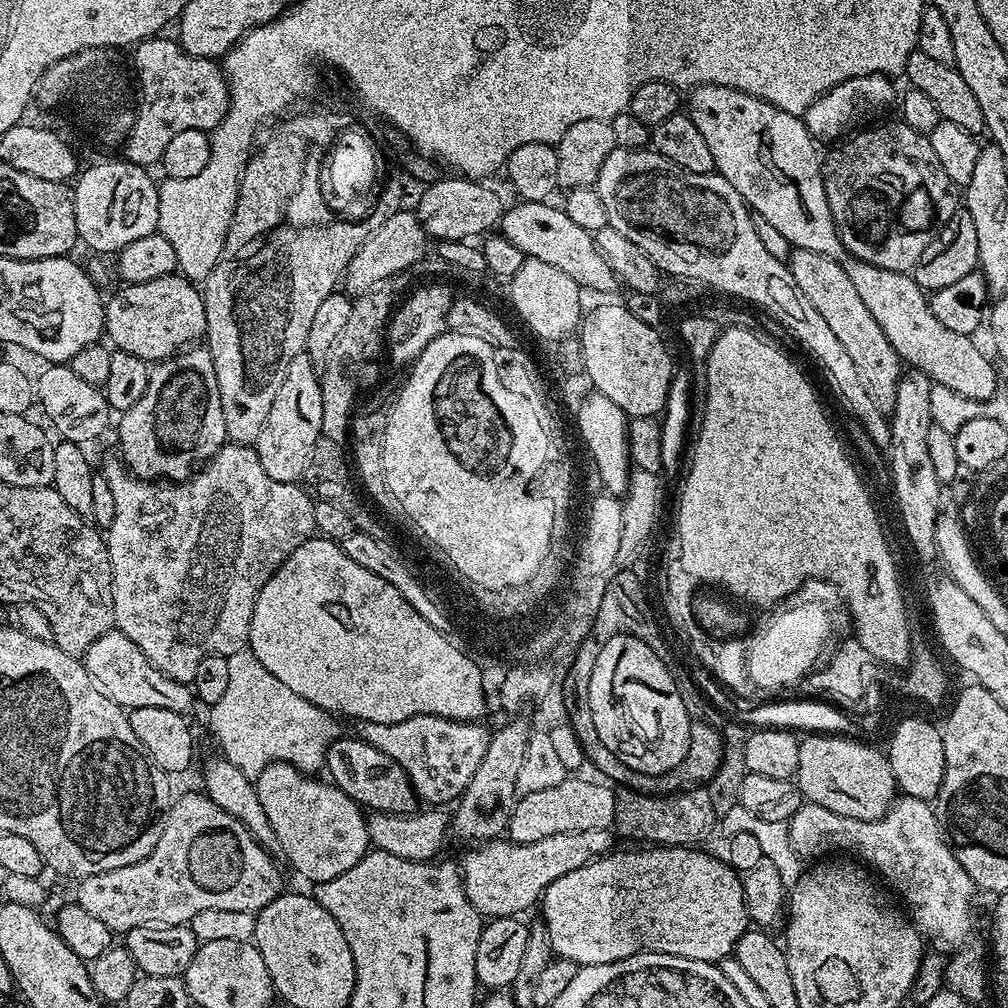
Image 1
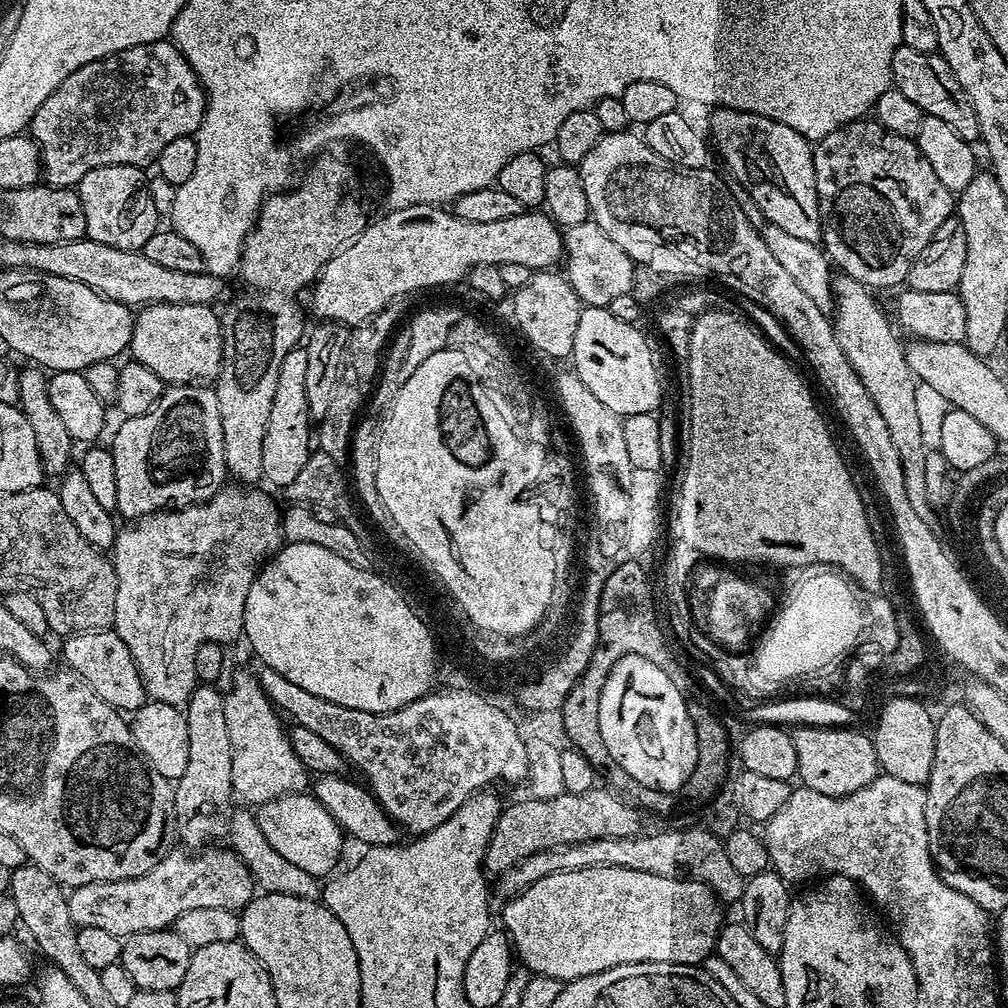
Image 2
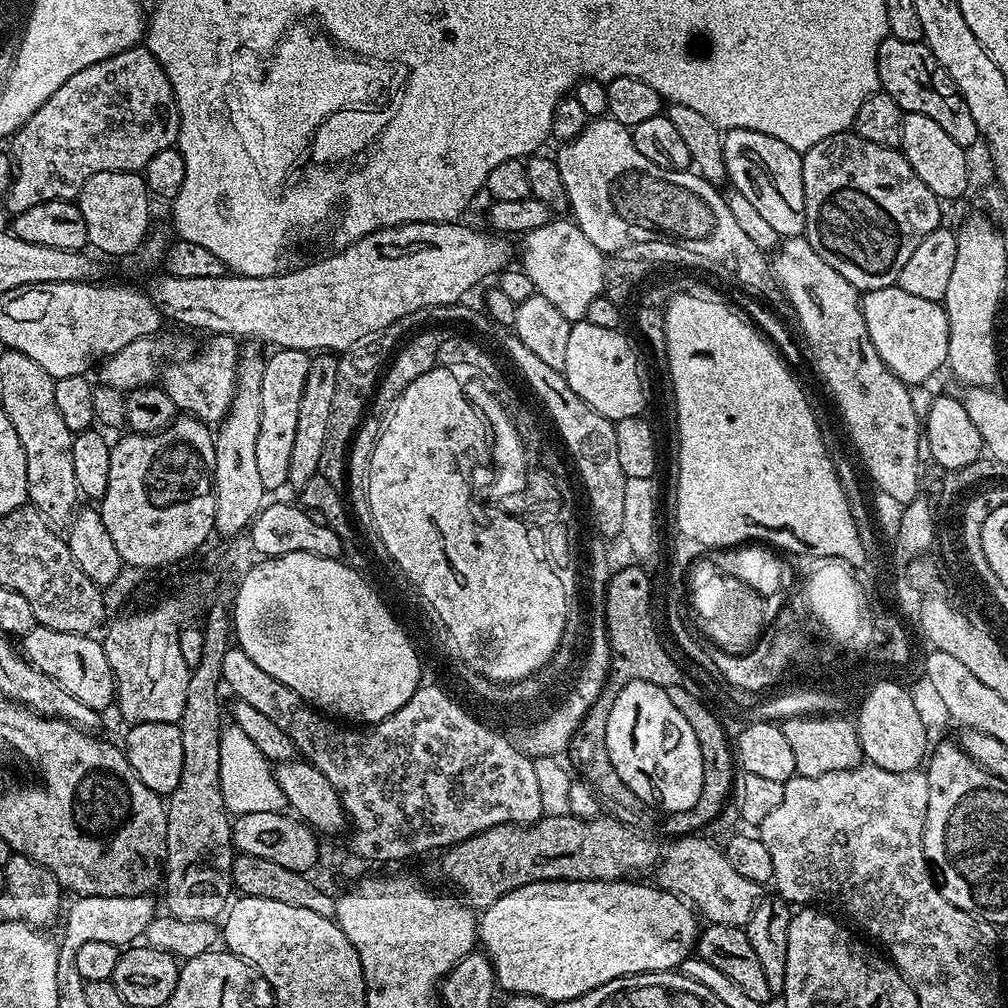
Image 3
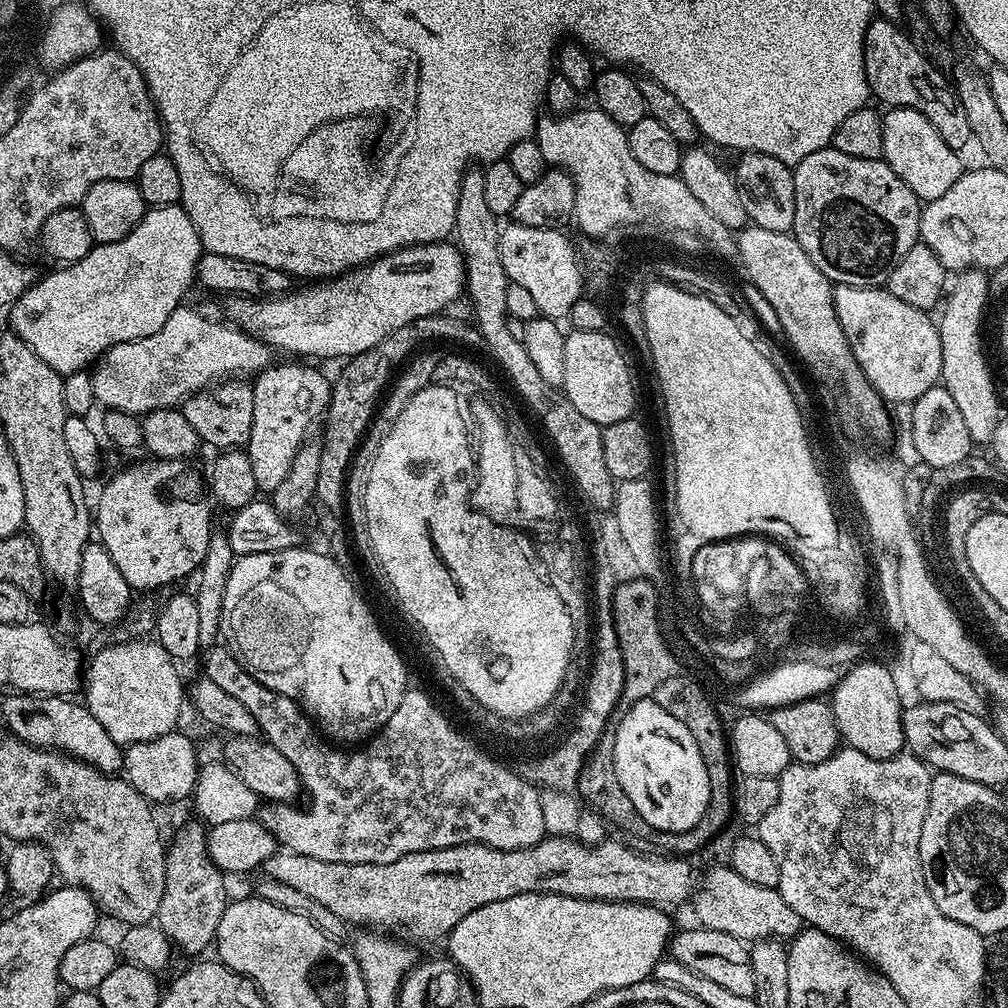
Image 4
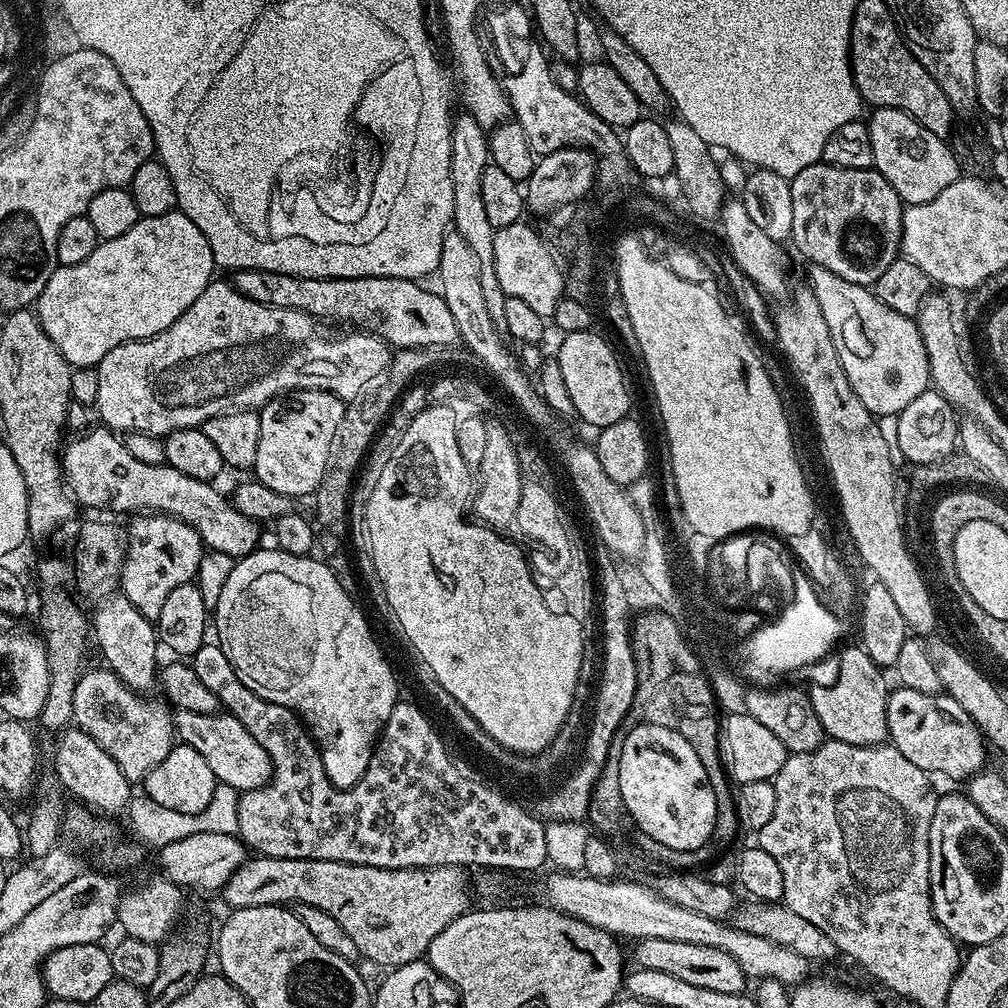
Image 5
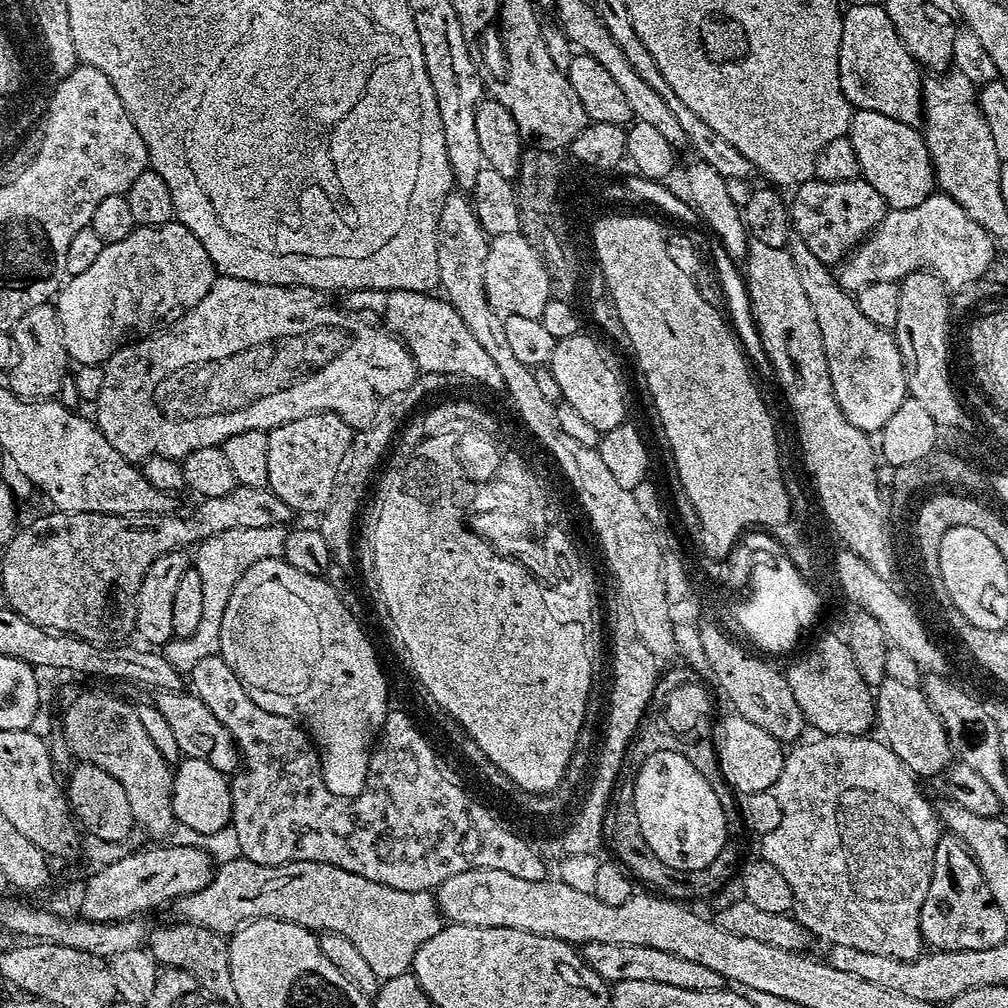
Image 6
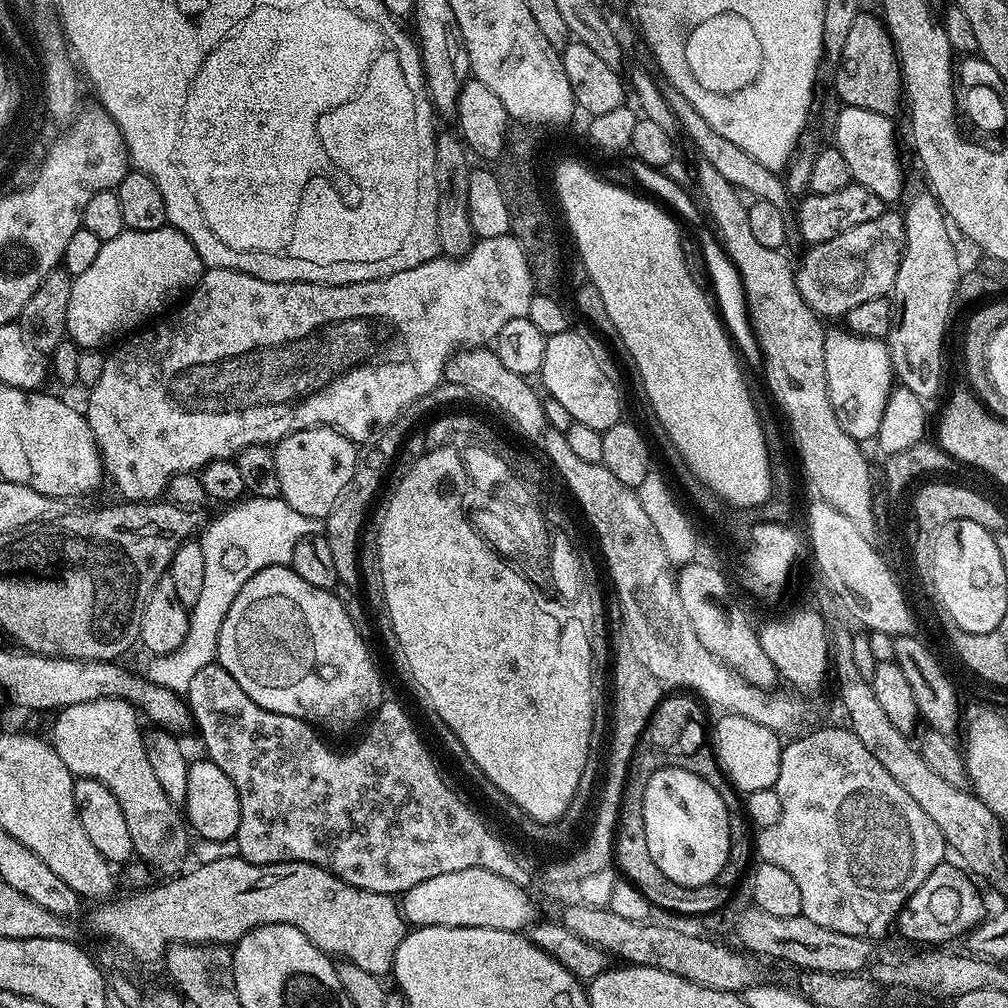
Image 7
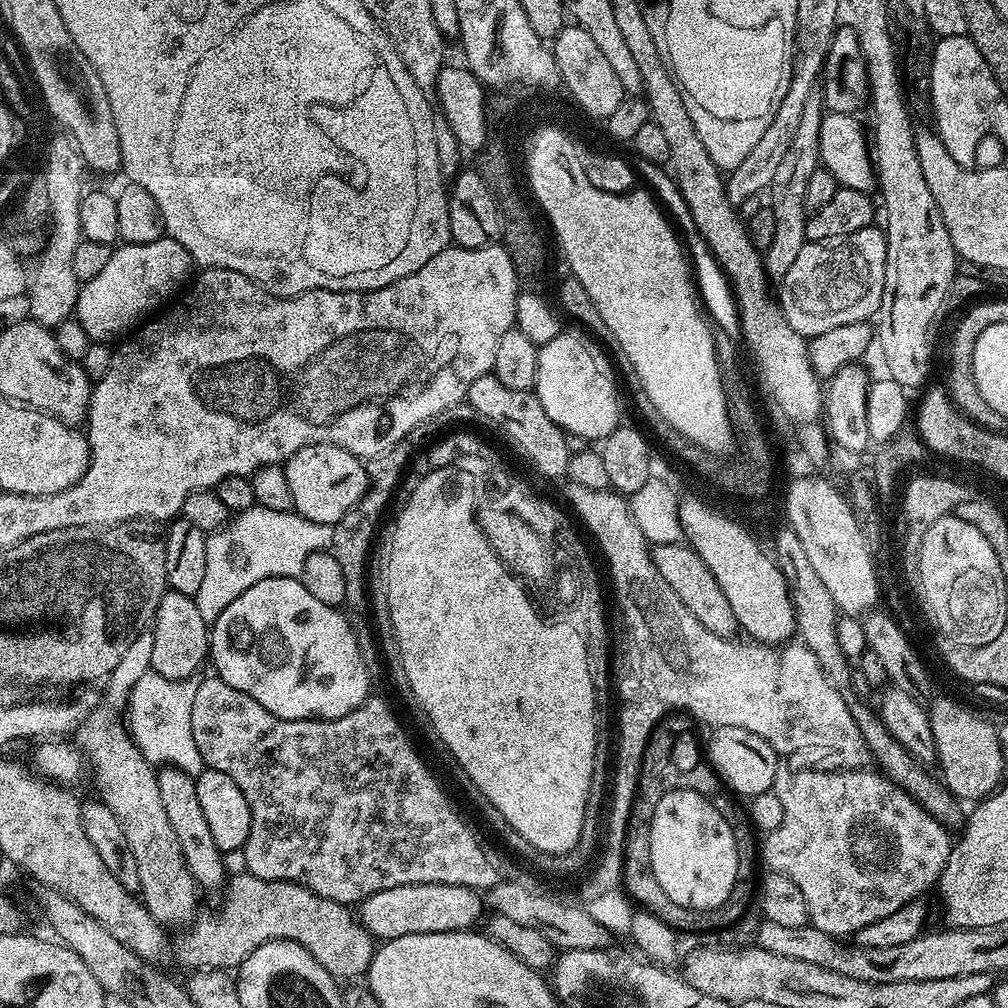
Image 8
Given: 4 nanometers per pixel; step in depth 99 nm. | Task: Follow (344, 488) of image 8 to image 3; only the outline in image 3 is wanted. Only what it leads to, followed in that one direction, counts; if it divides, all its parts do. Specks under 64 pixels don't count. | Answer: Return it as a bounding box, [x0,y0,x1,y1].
[257,348,312,494]

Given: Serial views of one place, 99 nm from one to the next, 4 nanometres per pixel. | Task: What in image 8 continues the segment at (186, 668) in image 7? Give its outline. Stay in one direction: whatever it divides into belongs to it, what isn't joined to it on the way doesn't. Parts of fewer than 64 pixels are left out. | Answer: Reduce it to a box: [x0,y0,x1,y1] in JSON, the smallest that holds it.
[126,506,333,776]

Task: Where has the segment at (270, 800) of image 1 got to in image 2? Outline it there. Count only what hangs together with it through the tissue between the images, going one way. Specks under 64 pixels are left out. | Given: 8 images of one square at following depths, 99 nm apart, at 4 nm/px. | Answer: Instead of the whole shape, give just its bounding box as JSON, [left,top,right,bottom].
[256,795,346,878]

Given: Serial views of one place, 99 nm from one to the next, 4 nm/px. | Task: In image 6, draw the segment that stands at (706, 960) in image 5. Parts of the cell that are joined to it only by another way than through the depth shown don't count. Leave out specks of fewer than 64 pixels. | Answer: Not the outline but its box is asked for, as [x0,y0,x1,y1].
[583,942,726,990]

